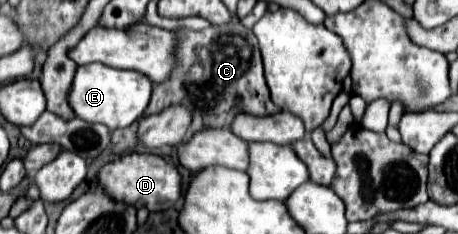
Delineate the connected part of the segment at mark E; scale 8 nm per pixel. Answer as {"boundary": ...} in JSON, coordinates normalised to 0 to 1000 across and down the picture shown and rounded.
{"boundary":[[[199,269],[199,278],[177,278],[168,295],[151,397],[151,440],[168,500],[194,526],[225,526],[242,551],[260,551],[260,543],[282,543],[317,483],[330,432],[330,389],[334,389],[334,346],[303,303],[264,303],[216,269]]]}

